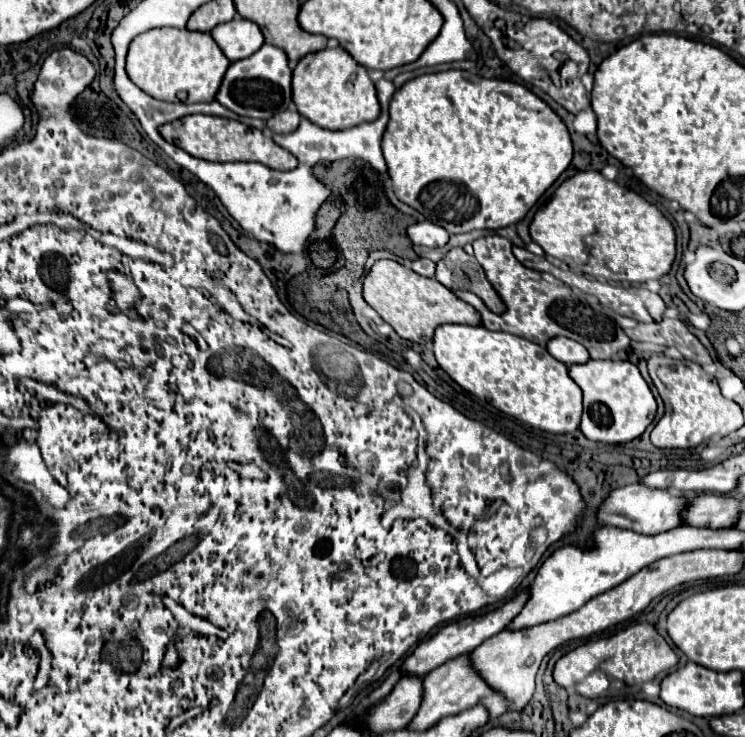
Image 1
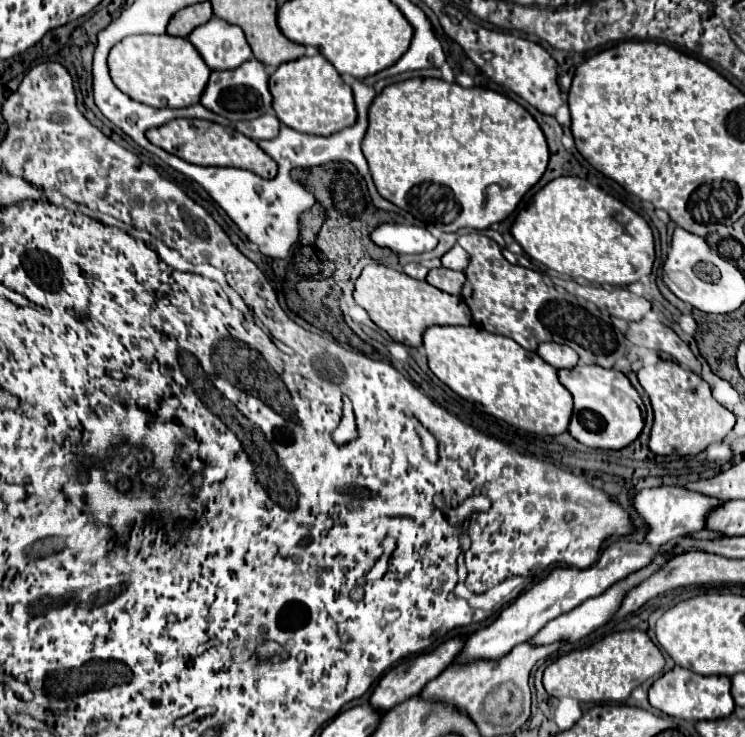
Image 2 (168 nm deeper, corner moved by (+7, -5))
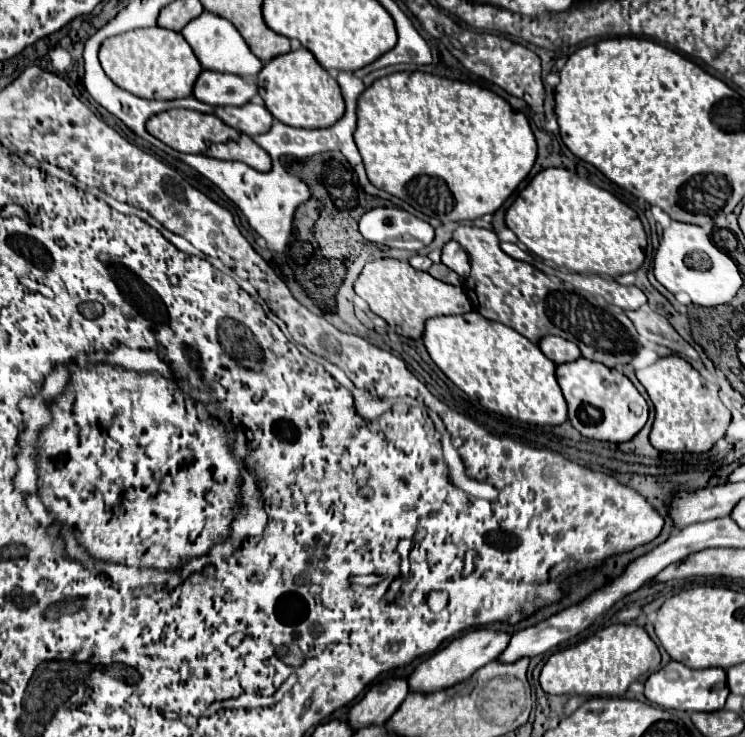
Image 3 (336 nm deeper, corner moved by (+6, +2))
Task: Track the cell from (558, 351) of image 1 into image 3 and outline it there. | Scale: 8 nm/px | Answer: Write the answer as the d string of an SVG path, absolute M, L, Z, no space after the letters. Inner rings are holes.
M545 336L539 342L541 352L555 364L563 364L563 362L573 362L581 356L581 352L577 350L577 344L561 338L561 336Z

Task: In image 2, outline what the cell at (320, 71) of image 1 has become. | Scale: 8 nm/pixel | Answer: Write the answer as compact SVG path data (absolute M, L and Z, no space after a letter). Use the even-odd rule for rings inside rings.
M320 53L280 65L270 77L270 91L274 97L276 117L300 133L332 135L356 123L358 113L352 87L344 83L334 65Z

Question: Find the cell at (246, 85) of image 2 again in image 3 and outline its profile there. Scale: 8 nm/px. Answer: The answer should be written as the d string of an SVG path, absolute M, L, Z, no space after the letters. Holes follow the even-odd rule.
M203 70L199 74L195 86L193 86L193 98L197 98L199 102L205 102L205 104L211 104L211 106L243 106L255 94L257 94L257 84L255 82L245 82L241 76L213 72L213 70Z

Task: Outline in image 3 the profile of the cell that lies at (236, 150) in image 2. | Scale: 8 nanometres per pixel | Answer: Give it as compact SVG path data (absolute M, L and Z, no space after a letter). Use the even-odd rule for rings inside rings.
M183 108L172 109L149 118L147 130L151 136L159 138L161 142L165 142L167 146L171 146L173 150L179 150L179 152L203 154L203 156L211 156L211 158L219 158L219 160L239 160L259 172L271 170L269 154L261 146L257 146L247 134L241 134L241 132L229 128L215 114L203 114L203 112Z

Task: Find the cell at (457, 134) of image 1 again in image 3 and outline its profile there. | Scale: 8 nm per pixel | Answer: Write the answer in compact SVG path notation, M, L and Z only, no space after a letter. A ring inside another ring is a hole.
M393 72L389 76L383 76L379 80L375 80L369 88L365 88L357 100L357 130L353 134L355 144L359 148L359 154L363 158L365 170L367 170L367 178L373 186L405 200L407 204L411 204L415 210L423 212L425 216L437 218L441 222L459 222L459 220L475 220L483 214L493 214L495 210L501 208L501 204L513 194L513 190L519 186L519 182L529 174L529 170L533 168L533 162L537 158L537 142L535 136L529 128L527 118L521 112L511 110L511 106L497 96L495 92L481 88L477 84L467 84L467 82L457 82L457 80L447 80L441 76L433 76L433 74L425 74L425 72Z

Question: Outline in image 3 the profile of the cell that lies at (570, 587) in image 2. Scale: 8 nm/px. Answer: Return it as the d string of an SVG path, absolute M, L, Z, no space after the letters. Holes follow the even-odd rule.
M469 630L467 634L455 638L449 646L445 646L443 650L435 652L433 656L429 656L427 660L423 660L415 672L409 676L407 684L409 684L409 692L439 692L443 688L451 688L463 680L467 680L475 670L479 670L481 666L489 664L491 660L495 660L501 650L505 650L505 646L509 644L509 634L505 632L493 632L493 630Z

